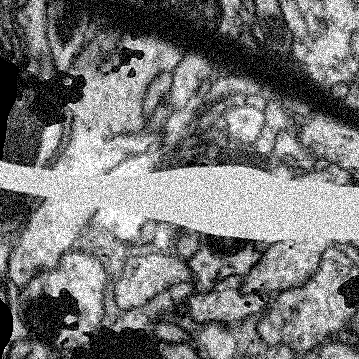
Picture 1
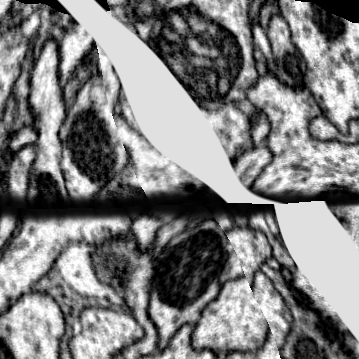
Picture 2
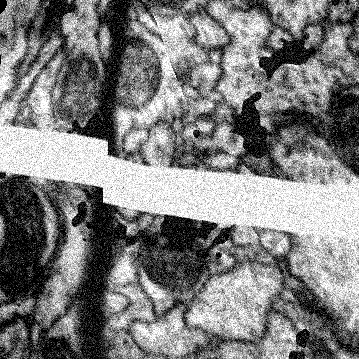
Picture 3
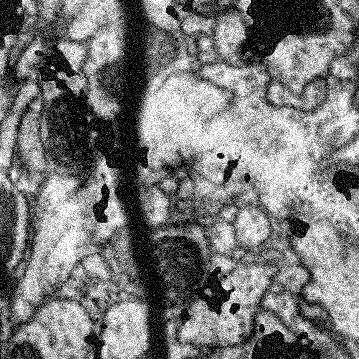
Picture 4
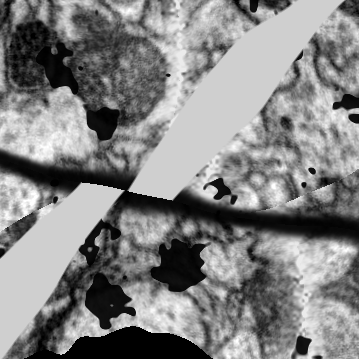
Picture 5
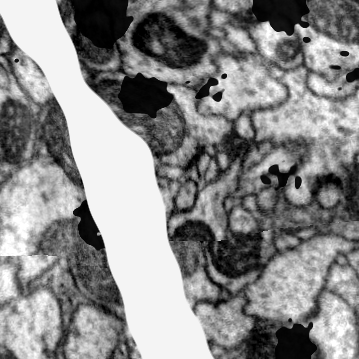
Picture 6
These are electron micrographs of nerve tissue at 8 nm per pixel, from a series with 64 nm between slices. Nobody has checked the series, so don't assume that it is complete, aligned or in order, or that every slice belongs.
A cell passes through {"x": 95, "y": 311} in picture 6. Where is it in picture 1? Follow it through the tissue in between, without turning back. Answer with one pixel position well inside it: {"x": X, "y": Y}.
{"x": 146, "y": 276}

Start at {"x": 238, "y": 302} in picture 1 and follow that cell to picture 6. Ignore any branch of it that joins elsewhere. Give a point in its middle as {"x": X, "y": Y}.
{"x": 225, "y": 324}

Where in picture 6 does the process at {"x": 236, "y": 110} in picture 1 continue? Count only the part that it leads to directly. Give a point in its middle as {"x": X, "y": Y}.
{"x": 242, "y": 224}

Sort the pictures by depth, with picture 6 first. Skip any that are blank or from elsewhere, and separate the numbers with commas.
6, 5, 4, 3, 2, 1

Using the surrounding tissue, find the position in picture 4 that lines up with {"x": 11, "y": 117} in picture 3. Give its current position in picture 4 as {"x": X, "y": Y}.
{"x": 3, "y": 166}

